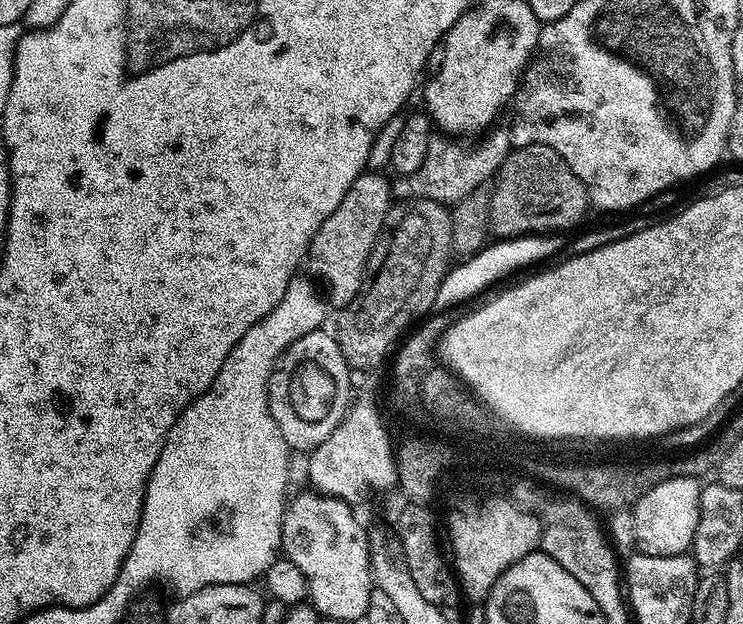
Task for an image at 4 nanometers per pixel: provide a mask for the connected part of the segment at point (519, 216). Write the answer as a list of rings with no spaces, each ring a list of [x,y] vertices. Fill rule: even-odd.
[[[545,144],[513,148],[502,162],[490,198],[488,227],[496,238],[564,234],[590,212],[586,186],[566,166],[562,154]]]

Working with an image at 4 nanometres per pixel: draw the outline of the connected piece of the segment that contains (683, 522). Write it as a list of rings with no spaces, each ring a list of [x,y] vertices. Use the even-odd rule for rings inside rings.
[[[695,476],[670,477],[648,488],[634,503],[632,508],[635,533],[635,547],[647,556],[683,556],[691,549],[694,530],[698,530],[698,510],[700,509],[701,481]]]

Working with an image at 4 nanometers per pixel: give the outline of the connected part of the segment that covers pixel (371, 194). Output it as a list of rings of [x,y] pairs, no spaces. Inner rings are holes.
[[[366,170],[346,190],[346,198],[338,202],[338,210],[318,226],[314,238],[308,247],[307,263],[328,283],[326,296],[336,306],[349,304],[360,293],[364,285],[364,271],[368,269],[368,260],[372,248],[384,228],[384,219],[393,203],[392,185],[389,177],[380,172]],[[332,299],[332,300],[331,300]]]

